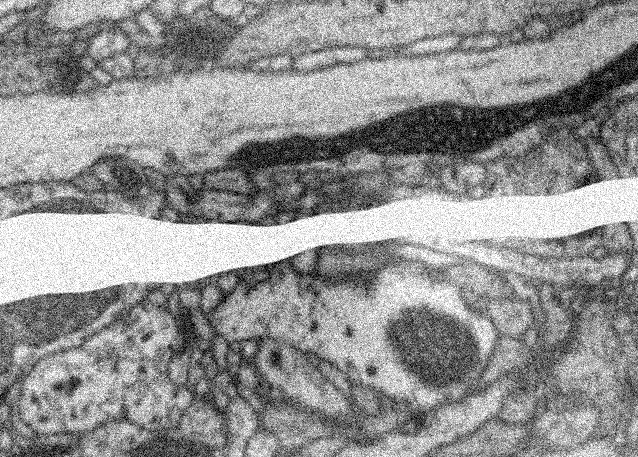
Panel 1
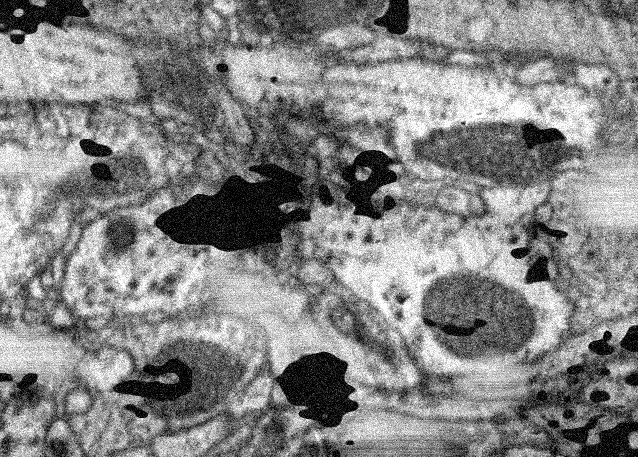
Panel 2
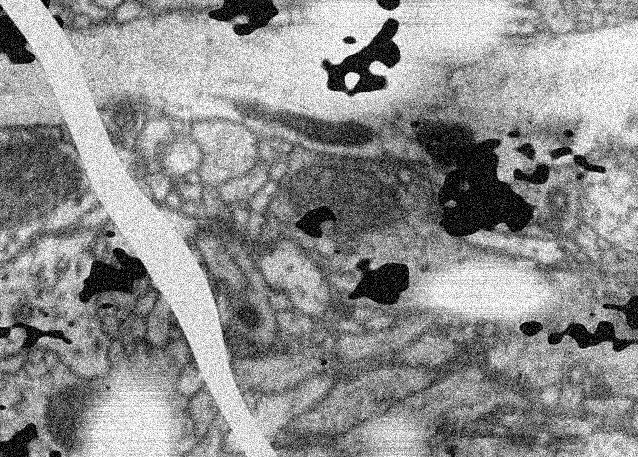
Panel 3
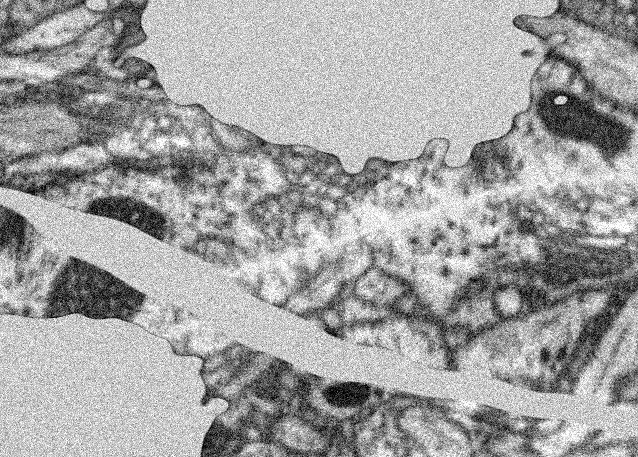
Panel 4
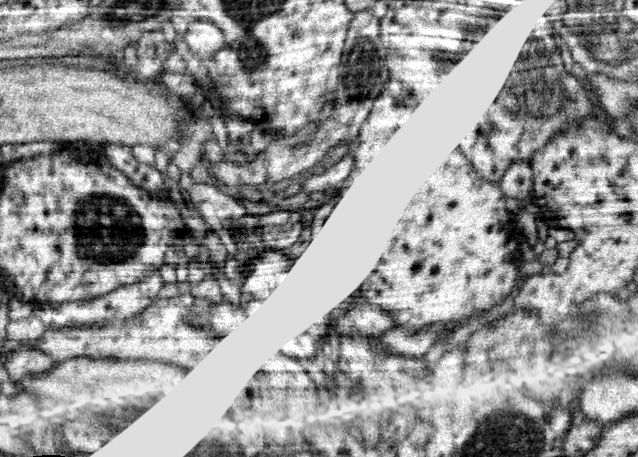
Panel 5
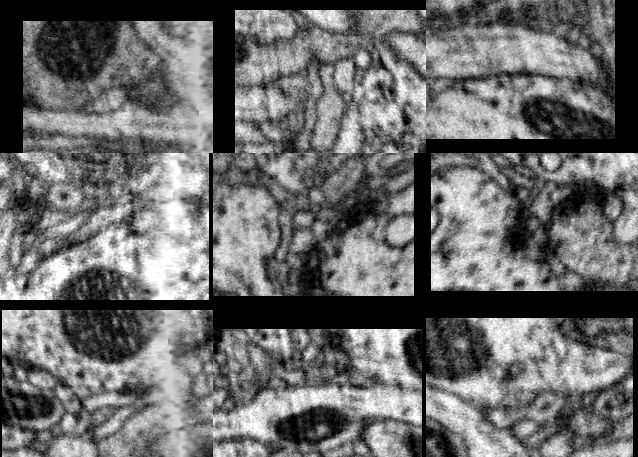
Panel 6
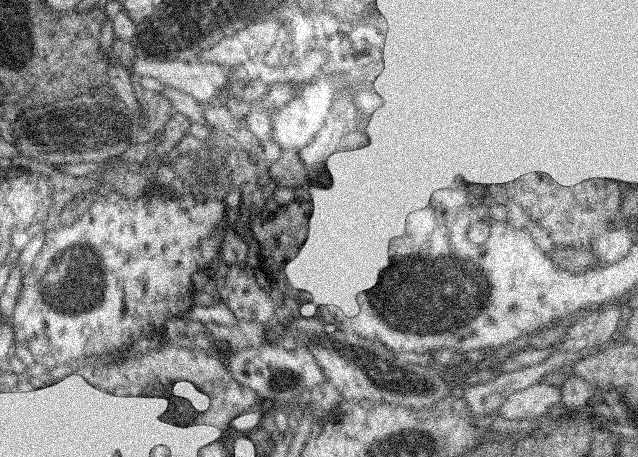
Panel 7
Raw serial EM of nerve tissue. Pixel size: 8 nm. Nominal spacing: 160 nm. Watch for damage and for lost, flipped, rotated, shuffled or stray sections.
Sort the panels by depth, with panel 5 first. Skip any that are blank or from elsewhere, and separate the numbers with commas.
5, 4, 6, 7, 2, 1, 3

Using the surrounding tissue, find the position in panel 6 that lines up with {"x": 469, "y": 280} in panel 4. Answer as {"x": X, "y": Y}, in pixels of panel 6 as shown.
{"x": 455, "y": 342}

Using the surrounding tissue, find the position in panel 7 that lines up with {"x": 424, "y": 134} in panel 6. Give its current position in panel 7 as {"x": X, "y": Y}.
{"x": 346, "y": 71}

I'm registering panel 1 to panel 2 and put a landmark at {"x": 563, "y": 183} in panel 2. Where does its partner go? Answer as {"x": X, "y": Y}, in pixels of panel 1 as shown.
{"x": 492, "y": 152}

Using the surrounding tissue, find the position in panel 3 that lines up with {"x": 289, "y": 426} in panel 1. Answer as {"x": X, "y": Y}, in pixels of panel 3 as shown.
{"x": 239, "y": 351}

